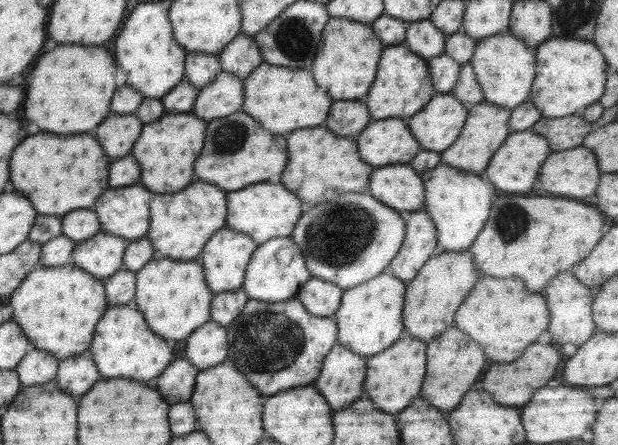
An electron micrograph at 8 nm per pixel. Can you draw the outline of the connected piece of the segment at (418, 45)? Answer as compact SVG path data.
M427 19L410 23L402 44L428 60L443 54L446 39L447 35Z

